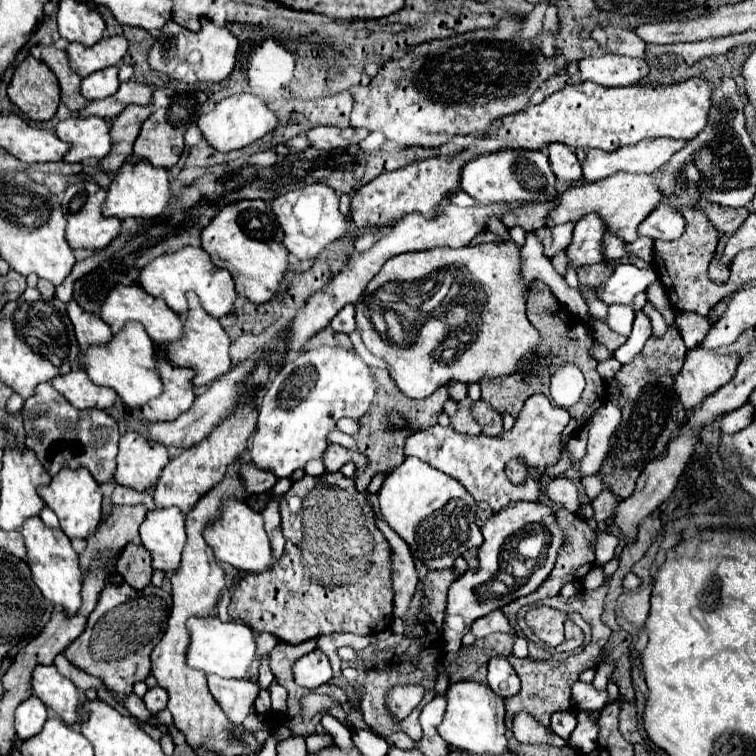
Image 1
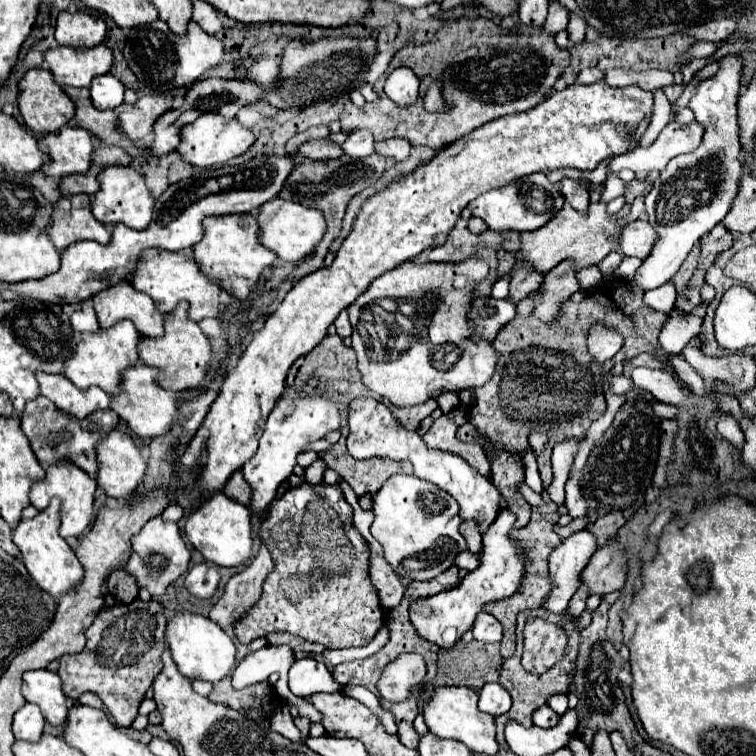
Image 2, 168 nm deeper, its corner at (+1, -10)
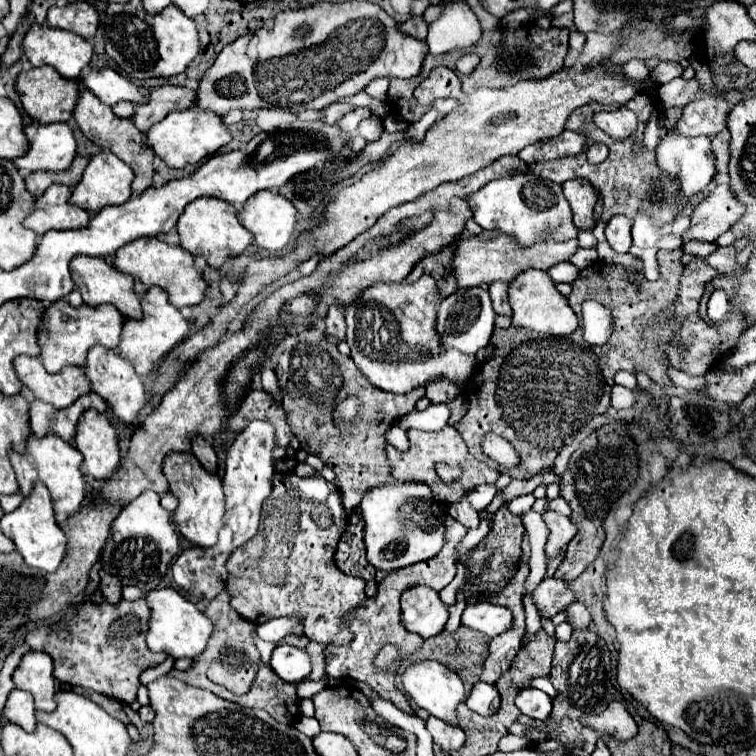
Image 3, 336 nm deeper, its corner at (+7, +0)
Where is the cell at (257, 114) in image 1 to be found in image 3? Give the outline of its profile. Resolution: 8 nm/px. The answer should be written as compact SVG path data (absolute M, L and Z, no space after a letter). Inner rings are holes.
M189 108L181 112L169 112L169 116L151 126L145 138L147 144L153 148L153 152L161 156L171 168L183 168L187 164L201 162L203 158L215 154L221 146L229 144L231 132L217 114L201 108Z

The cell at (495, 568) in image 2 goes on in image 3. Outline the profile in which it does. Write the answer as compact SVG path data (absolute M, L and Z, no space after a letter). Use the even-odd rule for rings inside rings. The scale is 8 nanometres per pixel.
M413 586L401 594L401 622L409 632L431 638L443 632L447 620L447 604L439 598L437 590Z

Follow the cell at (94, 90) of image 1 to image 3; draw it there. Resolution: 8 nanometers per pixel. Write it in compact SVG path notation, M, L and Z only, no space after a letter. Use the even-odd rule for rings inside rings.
M91 68L91 72L81 78L81 84L107 106L113 106L121 100L129 100L135 104L147 100L147 94L143 94L135 84L127 82L111 68Z

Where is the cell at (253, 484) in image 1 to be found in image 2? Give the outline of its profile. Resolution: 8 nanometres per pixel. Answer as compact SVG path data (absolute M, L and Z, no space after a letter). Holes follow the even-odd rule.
M237 470L235 474L231 474L231 478L227 480L227 486L223 488L223 494L235 502L241 502L245 506L249 506L249 498L251 498L251 488L249 484L243 480L241 472Z

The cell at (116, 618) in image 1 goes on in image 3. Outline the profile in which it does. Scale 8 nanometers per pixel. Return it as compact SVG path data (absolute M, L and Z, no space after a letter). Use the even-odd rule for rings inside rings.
M145 598L135 602L121 600L119 604L93 604L81 602L77 620L71 624L67 632L49 630L49 626L35 628L27 634L25 642L33 650L47 652L55 664L55 678L73 686L83 686L87 690L95 690L109 698L121 700L125 704L135 702L139 688L139 674L147 668L159 666L167 656L149 652L147 648L147 632L149 632L149 606Z

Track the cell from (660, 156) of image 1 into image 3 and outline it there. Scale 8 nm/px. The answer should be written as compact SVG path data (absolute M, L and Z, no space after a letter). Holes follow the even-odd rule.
M733 90L725 94L725 100L697 100L683 108L681 120L675 124L673 132L679 136L701 136L701 134L719 134L725 128L729 110L737 100L743 100L747 90Z

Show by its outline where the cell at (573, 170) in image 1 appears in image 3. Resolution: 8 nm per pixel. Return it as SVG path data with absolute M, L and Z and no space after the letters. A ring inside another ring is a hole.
M569 180L563 184L563 194L573 210L573 222L579 230L593 228L593 208L597 202L597 192L587 180Z

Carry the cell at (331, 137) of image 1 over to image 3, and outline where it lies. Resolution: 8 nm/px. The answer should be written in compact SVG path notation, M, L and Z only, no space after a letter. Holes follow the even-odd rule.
M371 116L367 120L363 120L357 128L359 136L363 136L367 142L377 140L377 136L381 136L381 120L377 116Z

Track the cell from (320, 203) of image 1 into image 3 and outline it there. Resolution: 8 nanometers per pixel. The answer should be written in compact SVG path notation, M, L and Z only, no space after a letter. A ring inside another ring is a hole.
M265 190L245 202L239 220L249 232L253 232L259 248L275 254L291 240L299 220L299 210L277 190Z

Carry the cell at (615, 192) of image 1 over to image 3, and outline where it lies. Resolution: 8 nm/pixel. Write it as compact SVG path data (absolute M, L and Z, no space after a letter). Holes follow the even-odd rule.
M483 230L477 236L471 238L461 238L461 244L457 244L457 256L453 262L455 268L455 278L459 288L473 288L473 286L481 286L481 284L493 284L497 280L503 282L511 282L513 278L517 278L521 272L529 270L529 268L541 268L541 270L549 270L551 266L559 264L559 262L567 262L571 260L571 256L579 250L579 240L565 240L565 242L557 242L551 236L547 236L547 232L533 244L533 246L519 246L517 240L513 240L513 236L501 232L501 230Z

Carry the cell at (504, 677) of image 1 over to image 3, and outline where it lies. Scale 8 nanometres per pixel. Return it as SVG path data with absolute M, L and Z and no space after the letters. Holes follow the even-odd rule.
M475 682L469 698L467 698L467 706L481 714L481 716L491 716L493 712L497 712L499 708L499 692L495 688L495 684L487 684L487 682Z

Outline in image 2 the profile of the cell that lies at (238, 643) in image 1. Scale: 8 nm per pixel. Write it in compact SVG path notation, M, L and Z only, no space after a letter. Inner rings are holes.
M175 612L169 620L167 620L167 632L165 632L165 642L171 650L171 658L177 664L179 672L187 678L199 678L199 680L207 680L207 682L217 682L223 676L229 674L229 670L235 666L235 644L231 642L231 638L209 618L195 614L195 612Z

